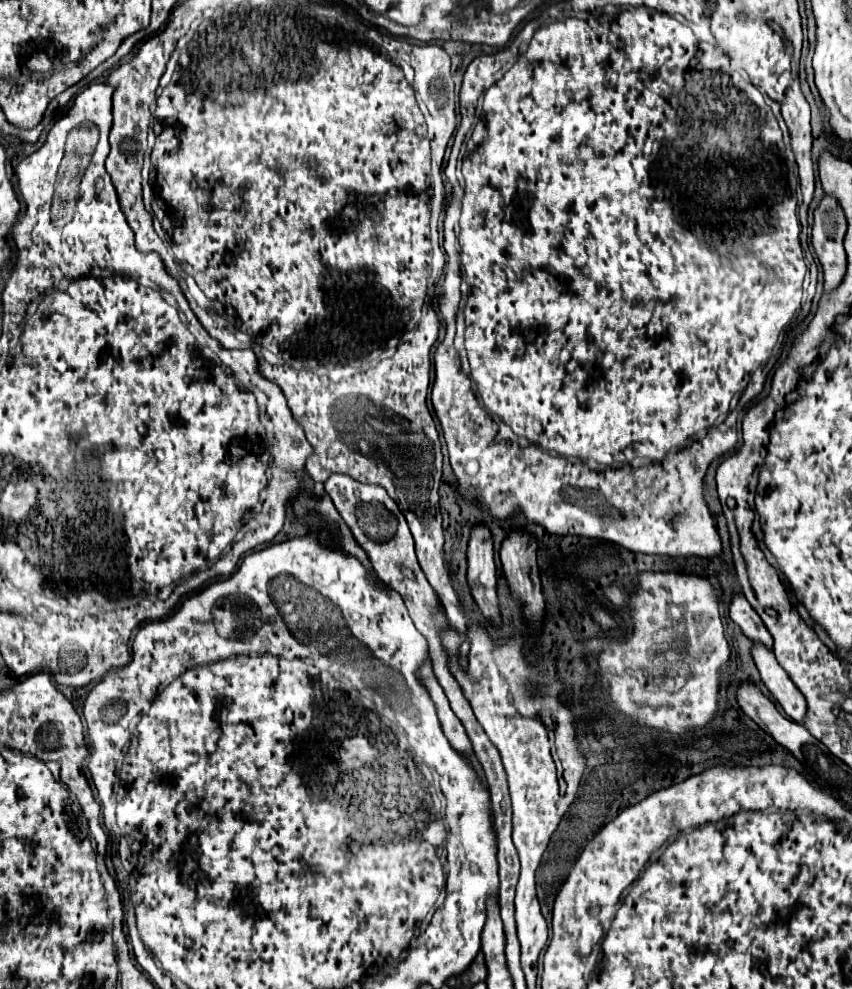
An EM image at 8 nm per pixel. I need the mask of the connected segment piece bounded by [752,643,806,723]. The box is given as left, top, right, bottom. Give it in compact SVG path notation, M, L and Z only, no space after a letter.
M752 643L752 659L760 671L764 685L768 687L772 697L782 705L786 715L792 721L802 723L804 715L806 715L804 695L796 689L796 685L792 683L788 673L784 673L784 669L780 669L780 665L776 665L776 657L772 655L772 651L760 643Z

